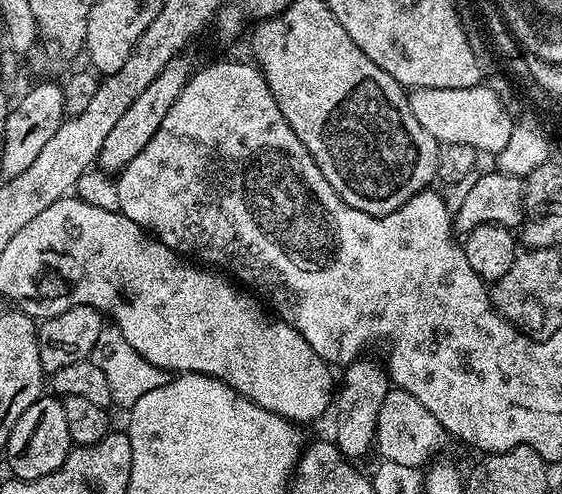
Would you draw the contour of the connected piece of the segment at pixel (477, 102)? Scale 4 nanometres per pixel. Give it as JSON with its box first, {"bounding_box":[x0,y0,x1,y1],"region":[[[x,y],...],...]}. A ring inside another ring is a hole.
{"bounding_box":[408,85,514,156],"region":[[[484,85],[470,88],[422,88],[413,89],[408,94],[410,112],[414,112],[414,120],[430,132],[437,142],[449,146],[469,146],[477,152],[484,150],[489,156],[500,153],[506,144],[510,144],[514,119],[505,116],[500,110],[500,100],[494,92]]]}

